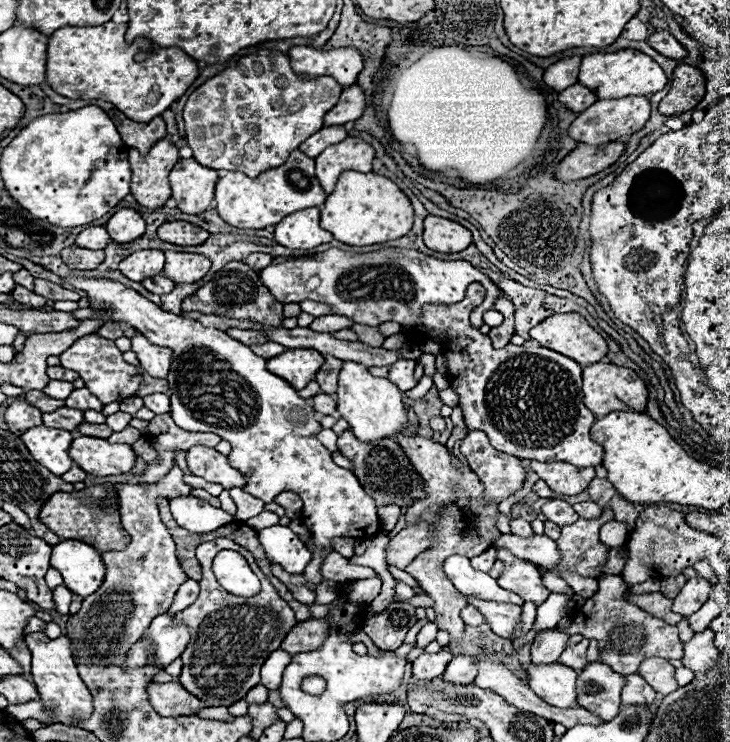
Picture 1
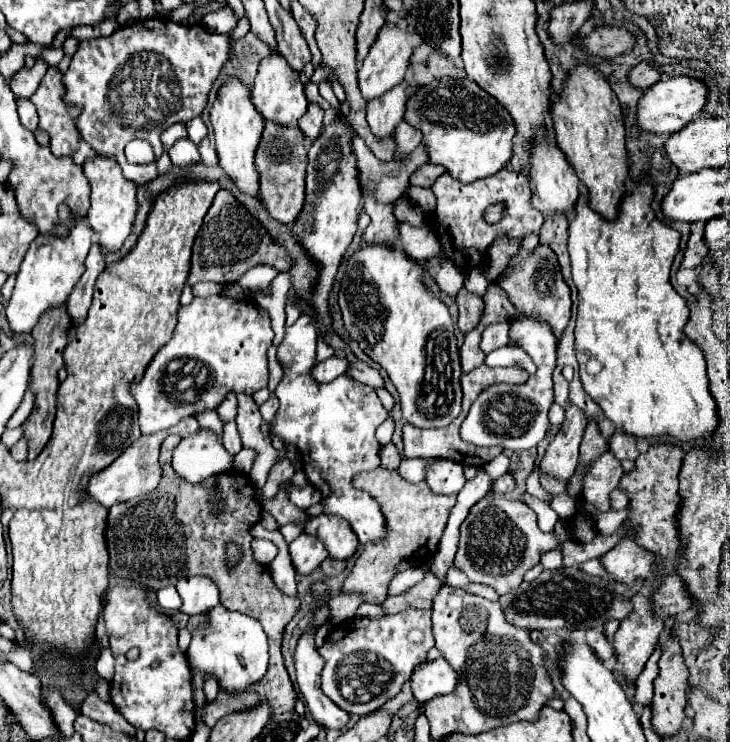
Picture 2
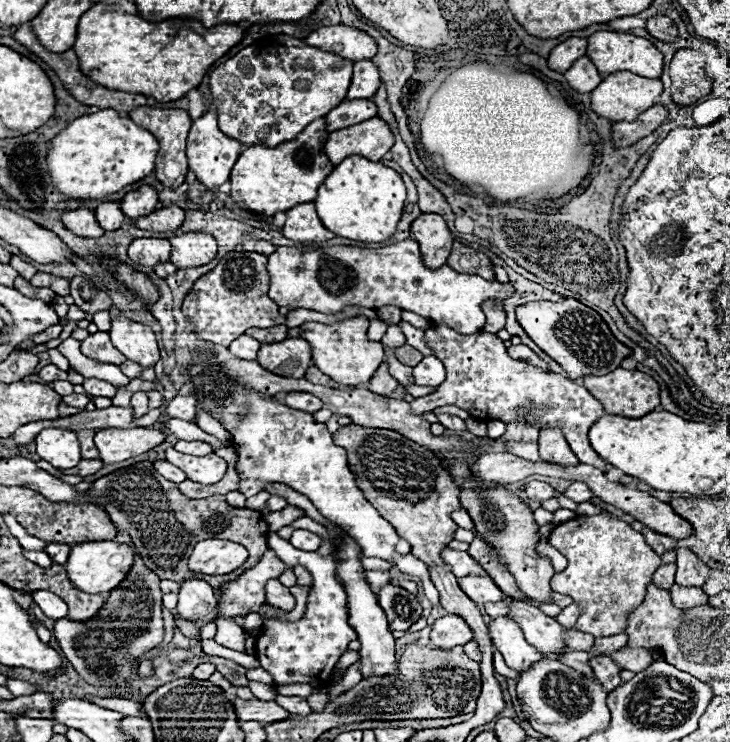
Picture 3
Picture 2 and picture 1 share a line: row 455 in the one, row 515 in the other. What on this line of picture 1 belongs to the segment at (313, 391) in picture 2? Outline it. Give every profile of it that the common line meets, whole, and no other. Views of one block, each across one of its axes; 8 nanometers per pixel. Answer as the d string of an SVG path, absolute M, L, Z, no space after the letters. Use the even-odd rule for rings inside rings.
M104 278L66 280L88 294L92 308L110 310L114 322L126 322L148 336L152 344L174 350L172 370L168 374L172 394L170 414L184 430L214 432L232 444L234 452L230 452L228 460L232 468L244 474L244 492L264 502L272 502L274 496L284 490L296 492L302 498L302 518L306 518L304 524L314 540L308 548L312 560L304 570L308 582L318 586L324 580L320 566L332 552L334 538L368 538L378 532L380 520L374 498L364 492L352 472L332 462L330 452L314 438L314 434L322 430L316 420L316 410L308 406L286 380L268 372L264 358L256 356L248 346L236 342L222 330L160 310L154 302L120 282ZM204 394L212 394L214 398L200 398Z

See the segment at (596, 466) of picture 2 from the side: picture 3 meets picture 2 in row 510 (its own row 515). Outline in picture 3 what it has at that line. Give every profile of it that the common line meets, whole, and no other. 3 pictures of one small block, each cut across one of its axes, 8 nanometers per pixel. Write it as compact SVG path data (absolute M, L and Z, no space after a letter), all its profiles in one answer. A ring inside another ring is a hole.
M598 514L576 516L557 525L548 542L568 558L566 570L554 574L550 586L554 592L568 594L580 606L574 628L596 638L624 632L628 612L644 600L646 586L652 584L652 574L662 564L660 556L644 542L644 536L622 520Z

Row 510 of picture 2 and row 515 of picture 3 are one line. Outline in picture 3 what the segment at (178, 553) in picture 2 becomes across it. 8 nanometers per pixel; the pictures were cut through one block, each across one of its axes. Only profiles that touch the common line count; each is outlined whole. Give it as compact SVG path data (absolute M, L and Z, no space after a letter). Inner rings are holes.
M140 460L140 462L134 462L130 466L124 466L124 468L118 468L98 480L92 482L92 488L86 490L88 496L96 496L96 500L102 504L102 508L108 512L108 516L112 518L112 522L116 524L116 528L120 532L126 532L138 554L142 558L150 558L150 560L144 560L144 564L160 578L160 580L174 580L174 582L182 582L186 578L190 578L194 572L188 568L188 556L192 552L192 546L196 546L200 540L206 540L208 536L224 536L224 540L236 540L238 544L244 544L246 550L248 550L248 560L240 566L240 570L236 572L230 572L230 574L224 574L224 576L204 576L204 580L212 586L212 588L220 588L222 584L238 578L244 570L256 566L262 558L262 554L266 552L266 534L268 534L268 524L264 522L262 514L260 512L252 512L248 508L232 508L226 504L224 496L208 496L204 500L192 500L192 498L186 498L184 494L180 494L180 490L164 480L152 466L150 460Z

